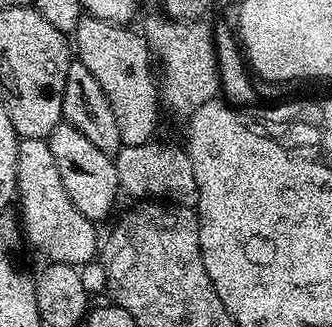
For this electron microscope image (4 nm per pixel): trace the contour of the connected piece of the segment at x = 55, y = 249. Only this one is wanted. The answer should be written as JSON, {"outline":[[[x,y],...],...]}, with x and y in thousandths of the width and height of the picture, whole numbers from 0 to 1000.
{"outline":[[[63,422],[54,434],[54,495],[48,498],[48,535],[54,538],[54,575],[48,581],[48,627],[66,636],[60,648],[60,700],[90,734],[90,749],[127,786],[142,786],[142,801],[169,807],[205,807],[226,817],[250,817],[283,783],[301,774],[301,725],[295,737],[298,691],[265,673],[229,630],[217,609],[205,609],[205,584],[193,584],[193,557],[181,550],[181,511],[169,511],[169,483],[157,474],[157,450],[148,428]]]}

